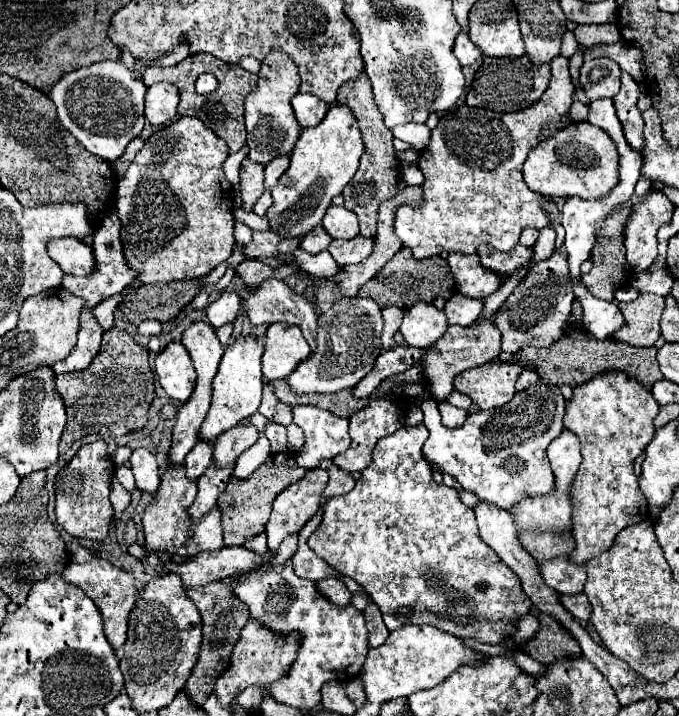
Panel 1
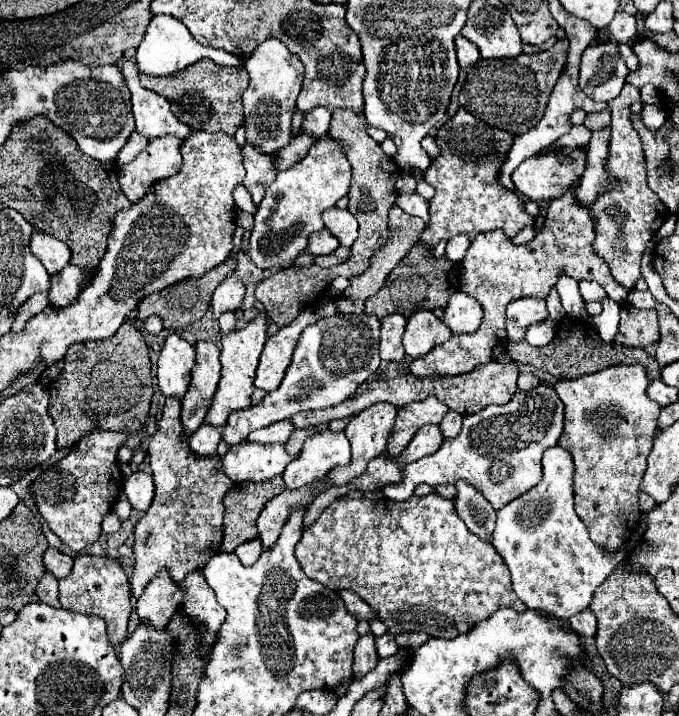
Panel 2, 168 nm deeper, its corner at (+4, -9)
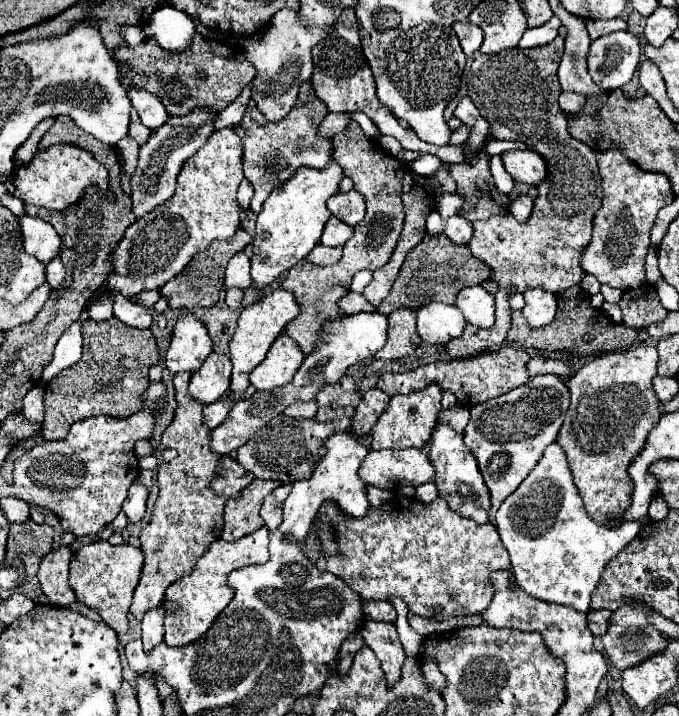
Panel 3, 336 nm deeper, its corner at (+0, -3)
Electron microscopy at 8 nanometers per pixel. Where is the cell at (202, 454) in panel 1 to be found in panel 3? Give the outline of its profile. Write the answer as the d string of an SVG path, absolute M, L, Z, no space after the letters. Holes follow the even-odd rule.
M224 399L216 401L216 403L210 403L204 407L204 425L208 429L214 429L220 425L220 421L224 421L230 413L230 403L226 403Z

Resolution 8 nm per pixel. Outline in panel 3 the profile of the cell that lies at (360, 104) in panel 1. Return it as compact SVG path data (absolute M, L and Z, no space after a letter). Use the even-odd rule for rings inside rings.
M352 121L346 127L346 131L332 137L332 141L334 141L334 155L332 155L334 161L338 161L338 165L344 169L344 175L352 179L354 189L360 191L366 199L366 215L362 223L354 227L354 235L344 245L342 259L336 265L320 267L302 259L288 271L286 279L282 281L282 289L290 289L296 295L296 301L300 303L300 315L294 321L290 321L286 333L290 339L298 343L304 355L312 353L312 349L320 345L320 329L324 329L328 321L346 315L338 307L338 301L340 297L348 295L352 277L360 269L376 271L390 261L404 223L404 205L400 197L404 165L396 157L382 151L382 147L376 141L368 139L356 121Z

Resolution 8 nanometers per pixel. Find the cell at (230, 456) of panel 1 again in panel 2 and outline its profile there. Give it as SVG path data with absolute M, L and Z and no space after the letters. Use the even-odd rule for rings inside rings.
M278 421L278 423L272 423L268 427L262 427L260 431L252 431L252 435L248 435L246 441L252 441L252 443L286 443L290 433L292 433L294 425L288 423L288 421Z

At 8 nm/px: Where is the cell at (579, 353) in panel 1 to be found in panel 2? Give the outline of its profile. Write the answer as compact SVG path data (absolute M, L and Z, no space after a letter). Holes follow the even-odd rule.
M560 323L556 337L548 345L532 347L526 341L520 341L516 345L508 345L508 355L518 363L528 363L536 369L542 369L542 371L558 377L558 379L578 379L582 375L596 373L596 371L602 371L612 365L642 365L646 369L650 381L660 379L660 365L656 365L654 357L650 357L640 347L624 347L624 345L616 345L616 343L604 343L590 323L574 323L572 331L566 331Z

